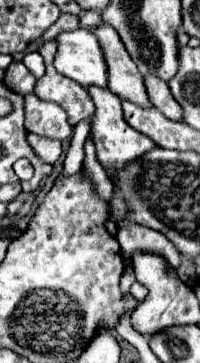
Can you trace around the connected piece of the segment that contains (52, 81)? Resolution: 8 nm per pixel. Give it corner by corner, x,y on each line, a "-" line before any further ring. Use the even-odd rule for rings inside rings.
56,41
42,43
38,47
38,53
44,57
46,63
46,73
36,81
34,95
42,101
52,101
64,107
68,118
76,118
76,124
91,116
94,113
94,103
88,97
86,89
80,87
76,81
60,75
54,65
54,53
56,53

